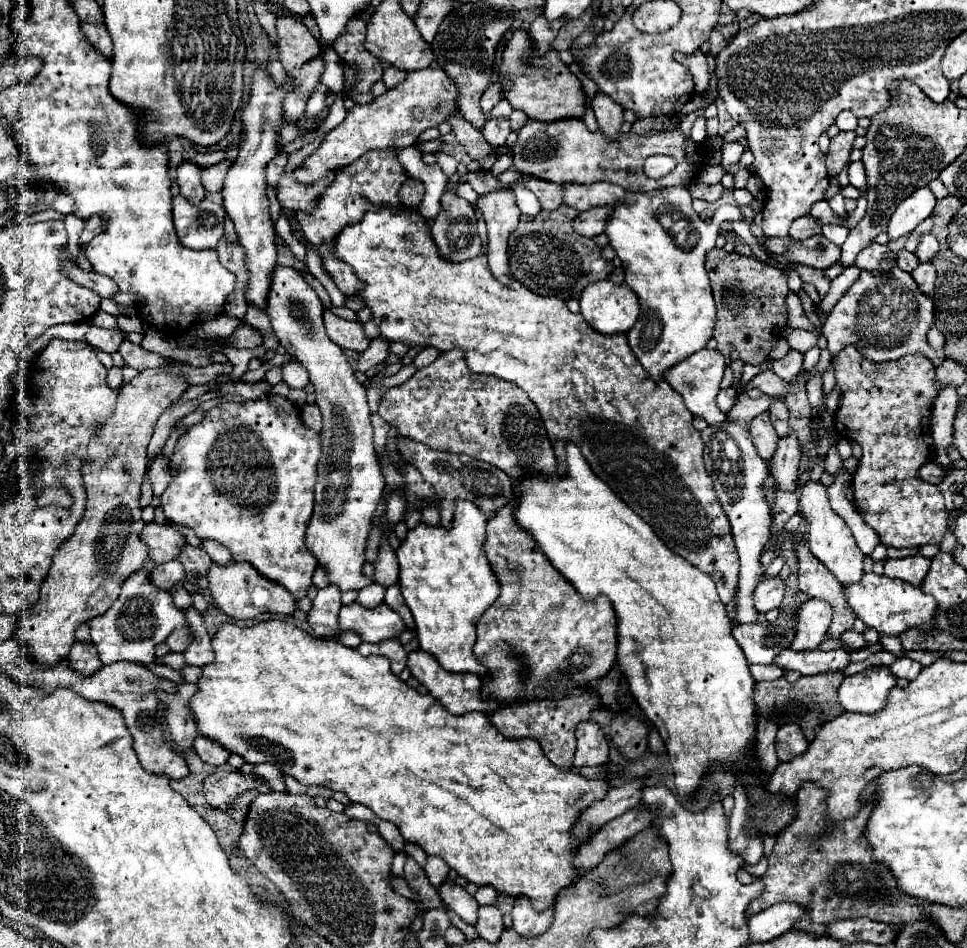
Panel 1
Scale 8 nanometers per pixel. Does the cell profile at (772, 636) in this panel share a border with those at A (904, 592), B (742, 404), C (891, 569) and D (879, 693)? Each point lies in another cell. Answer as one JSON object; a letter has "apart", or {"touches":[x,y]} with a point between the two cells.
{"A":"apart","B":{"touches":[746,623]},"C":"apart","D":"apart"}

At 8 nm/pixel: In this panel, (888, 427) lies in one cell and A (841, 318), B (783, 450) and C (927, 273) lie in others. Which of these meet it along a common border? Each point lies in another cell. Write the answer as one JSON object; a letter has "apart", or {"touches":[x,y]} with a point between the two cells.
{"A":{"touches":[885,361]},"B":"apart","C":"apart"}

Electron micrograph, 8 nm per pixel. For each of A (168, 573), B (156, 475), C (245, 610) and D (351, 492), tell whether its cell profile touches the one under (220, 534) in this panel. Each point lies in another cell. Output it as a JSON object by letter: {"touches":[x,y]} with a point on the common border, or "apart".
{"A":"apart","B":{"touches":[170,477]},"C":{"touches":[266,577]},"D":{"touches":[313,502]}}

